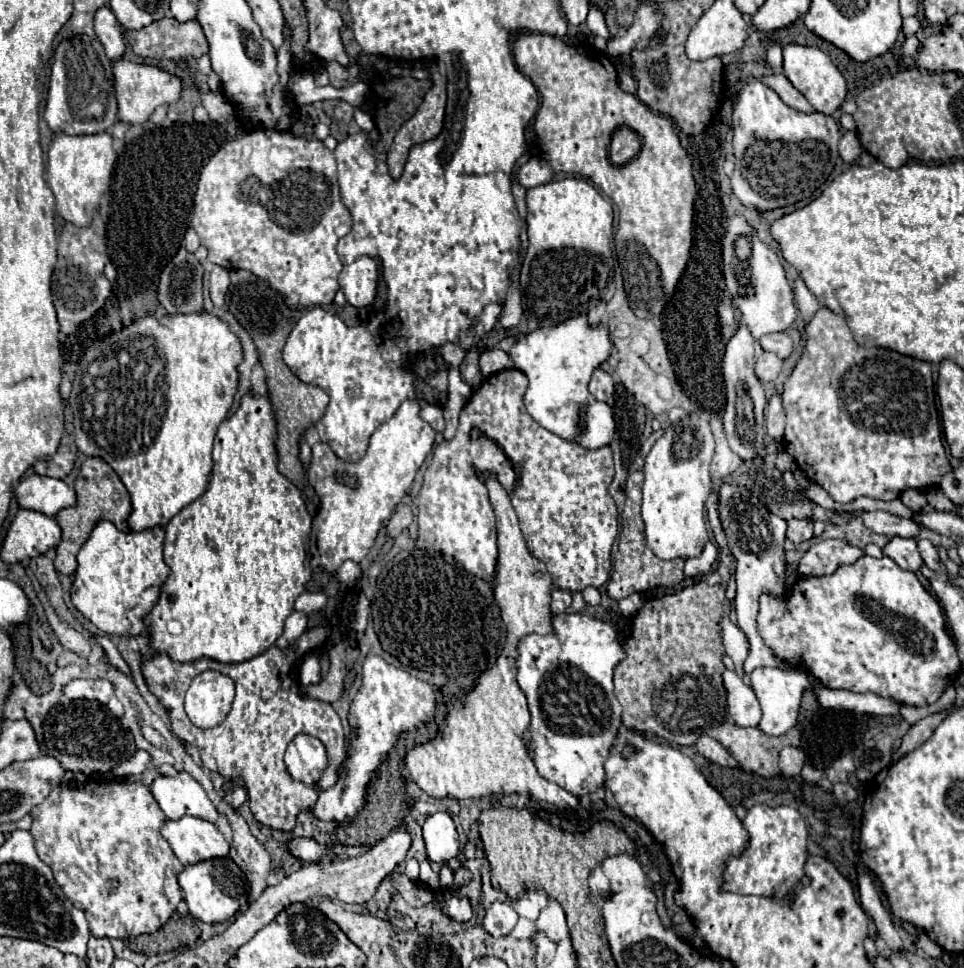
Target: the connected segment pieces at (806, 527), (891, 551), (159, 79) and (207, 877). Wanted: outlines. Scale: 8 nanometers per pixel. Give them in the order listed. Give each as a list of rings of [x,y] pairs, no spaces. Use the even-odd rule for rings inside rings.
[[[789,520],[787,538],[793,540],[795,544],[811,540],[813,538],[813,520]]]
[[[899,536],[891,538],[883,548],[883,556],[889,556],[891,560],[895,560],[903,570],[917,572],[923,566],[923,558],[913,538],[899,538]]]
[[[121,58],[113,64],[113,74],[115,74],[115,92],[117,92],[117,102],[119,102],[119,120],[123,120],[127,124],[143,124],[157,106],[179,100],[179,96],[183,92],[181,78],[177,78],[157,66],[137,64],[137,62],[129,62],[129,60]]]
[[[215,858],[193,866],[185,866],[185,870],[179,874],[179,886],[189,906],[189,914],[201,922],[211,922],[211,924],[231,920],[245,902],[249,892],[249,884],[241,868],[231,858]]]

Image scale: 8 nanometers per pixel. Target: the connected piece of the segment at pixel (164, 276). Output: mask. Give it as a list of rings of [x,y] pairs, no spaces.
[[[179,248],[163,268],[157,284],[157,302],[169,316],[203,312],[203,266],[187,248]]]

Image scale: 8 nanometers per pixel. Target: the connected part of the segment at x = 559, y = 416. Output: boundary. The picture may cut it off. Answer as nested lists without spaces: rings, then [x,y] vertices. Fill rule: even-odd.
[[[585,316],[571,318],[551,330],[533,330],[511,348],[509,356],[515,368],[529,378],[525,392],[527,412],[549,432],[563,440],[573,440],[583,448],[601,448],[613,440],[613,412],[605,402],[597,402],[589,390],[589,378],[595,368],[611,354],[613,344],[607,326],[591,328]],[[589,406],[589,424],[579,426],[579,408]]]

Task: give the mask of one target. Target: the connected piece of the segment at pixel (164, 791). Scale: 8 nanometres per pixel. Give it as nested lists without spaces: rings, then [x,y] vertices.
[[[181,772],[177,778],[159,776],[151,784],[151,794],[169,820],[179,820],[185,814],[209,822],[215,822],[219,818],[217,808],[207,798],[201,784],[195,782],[187,772]]]

